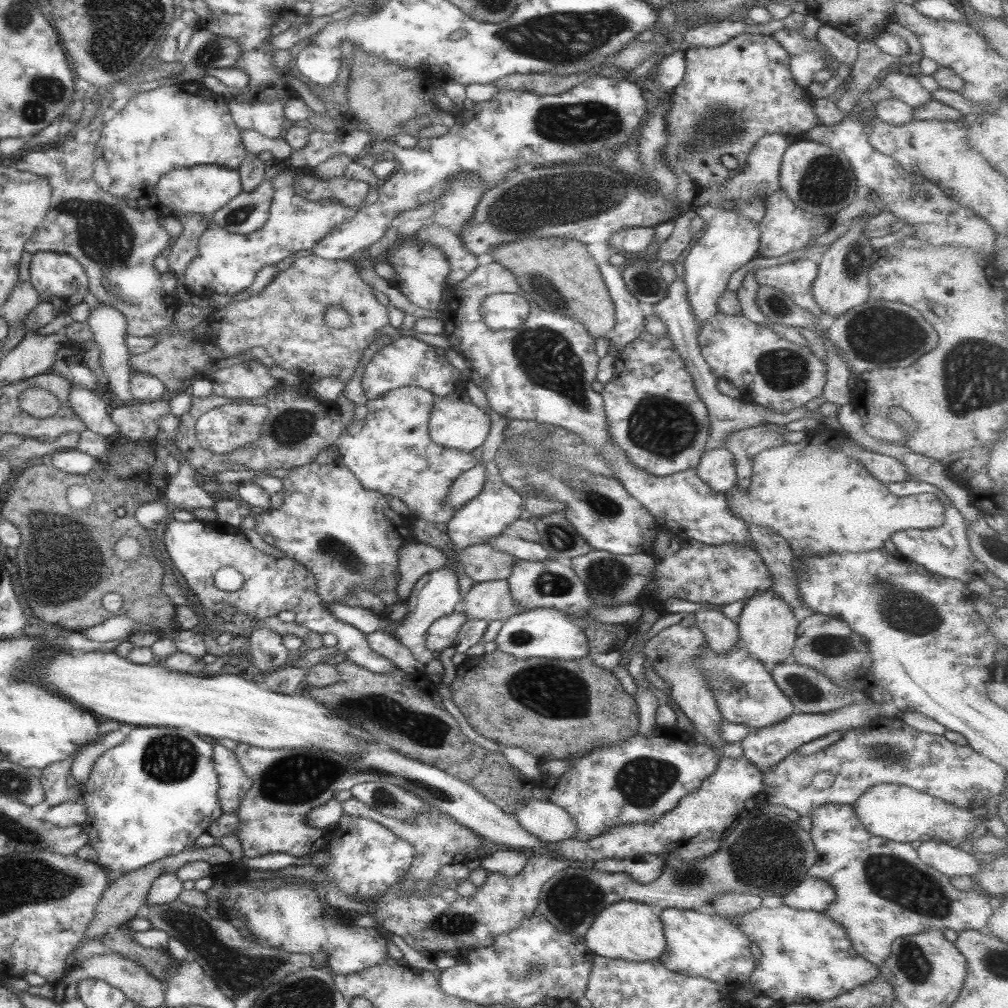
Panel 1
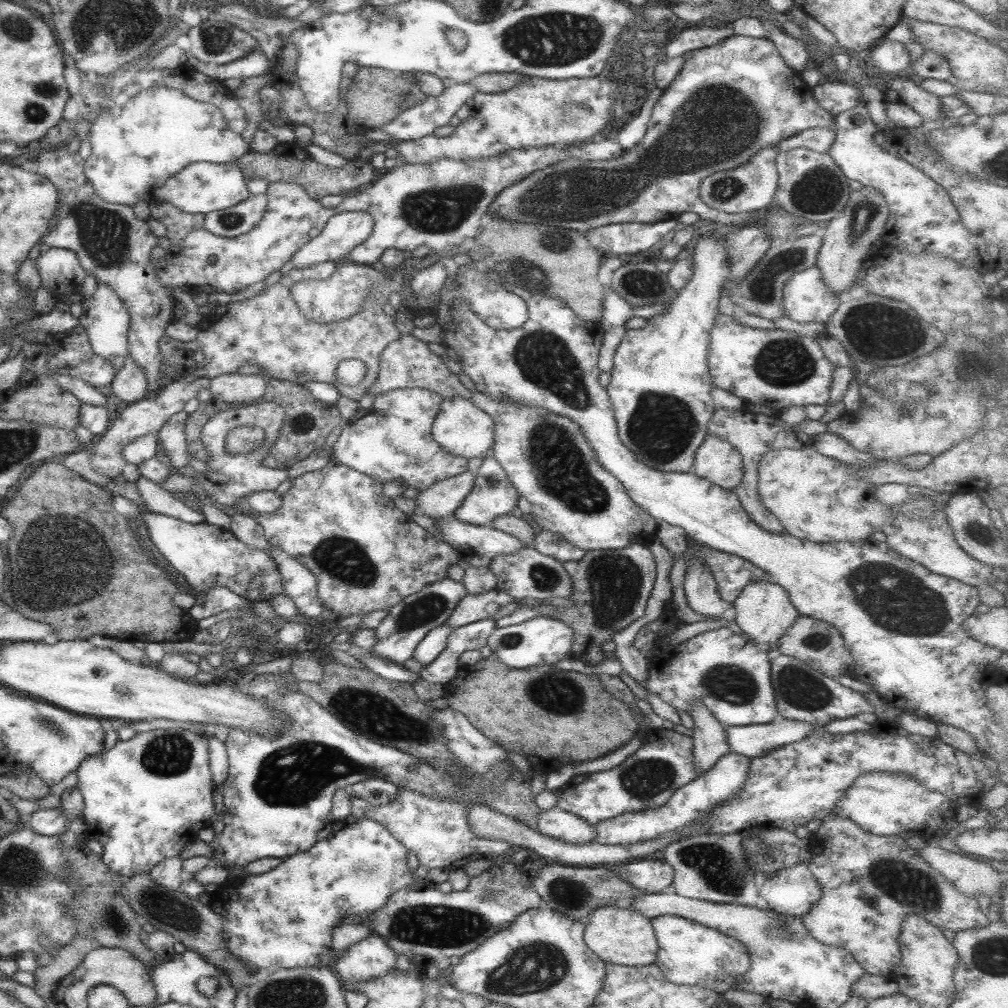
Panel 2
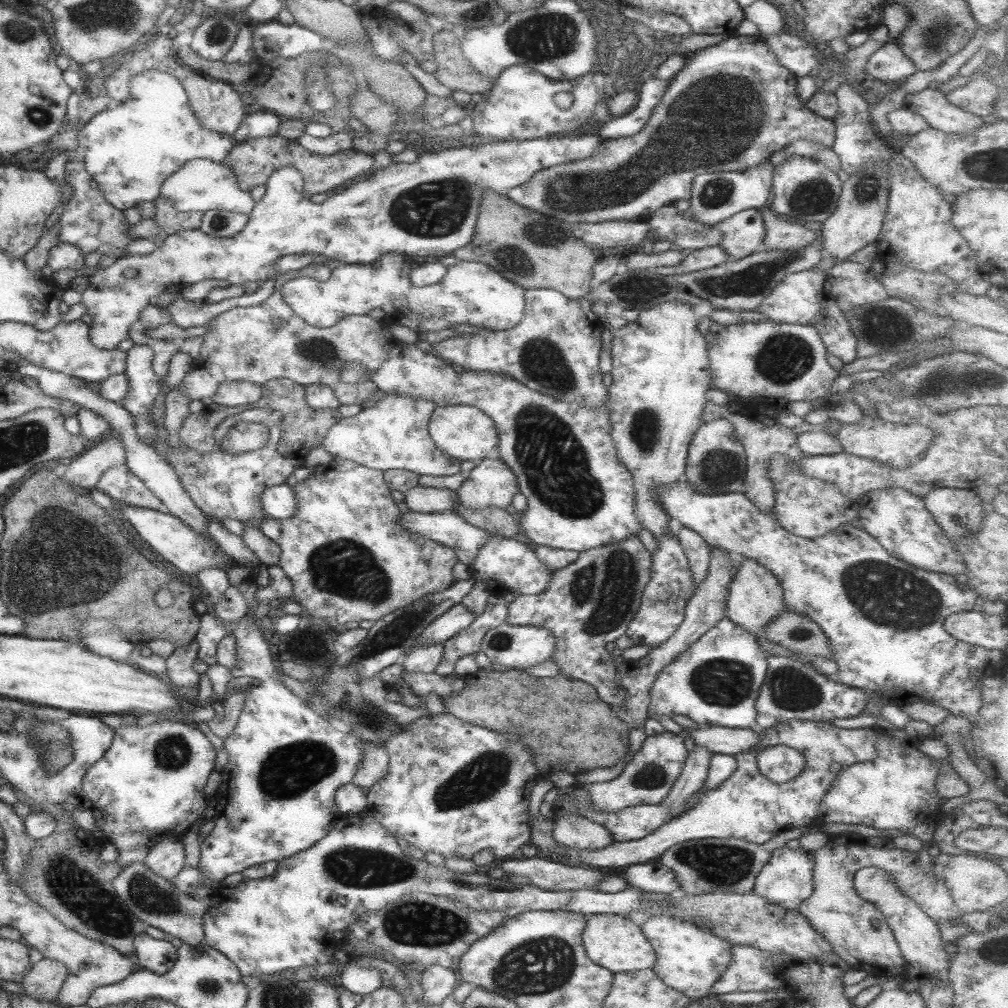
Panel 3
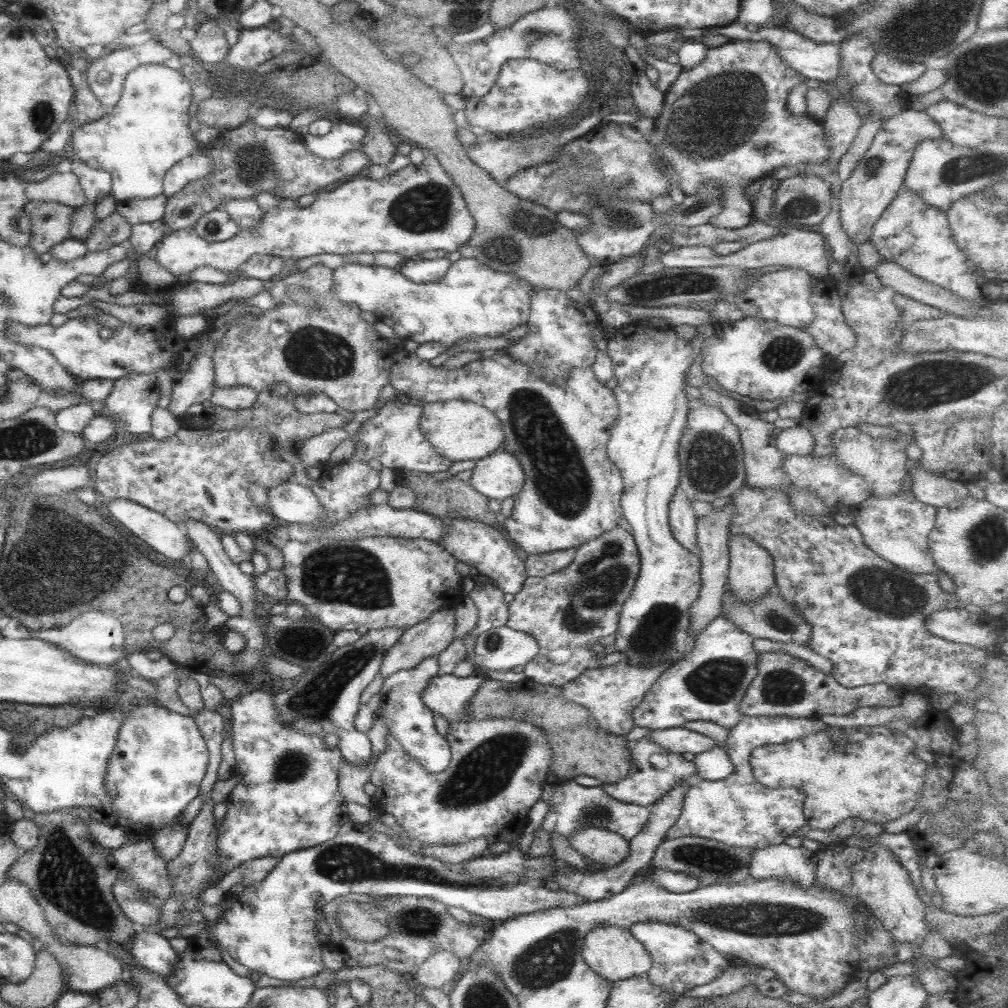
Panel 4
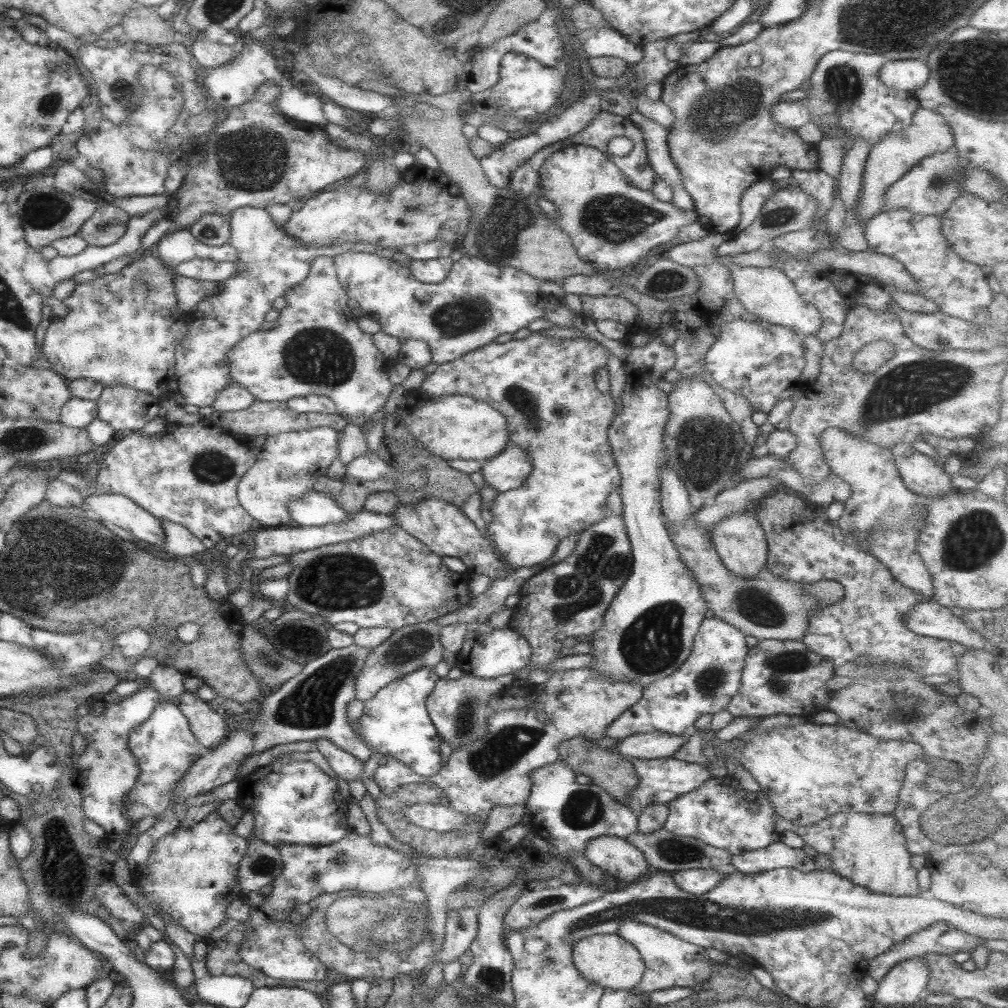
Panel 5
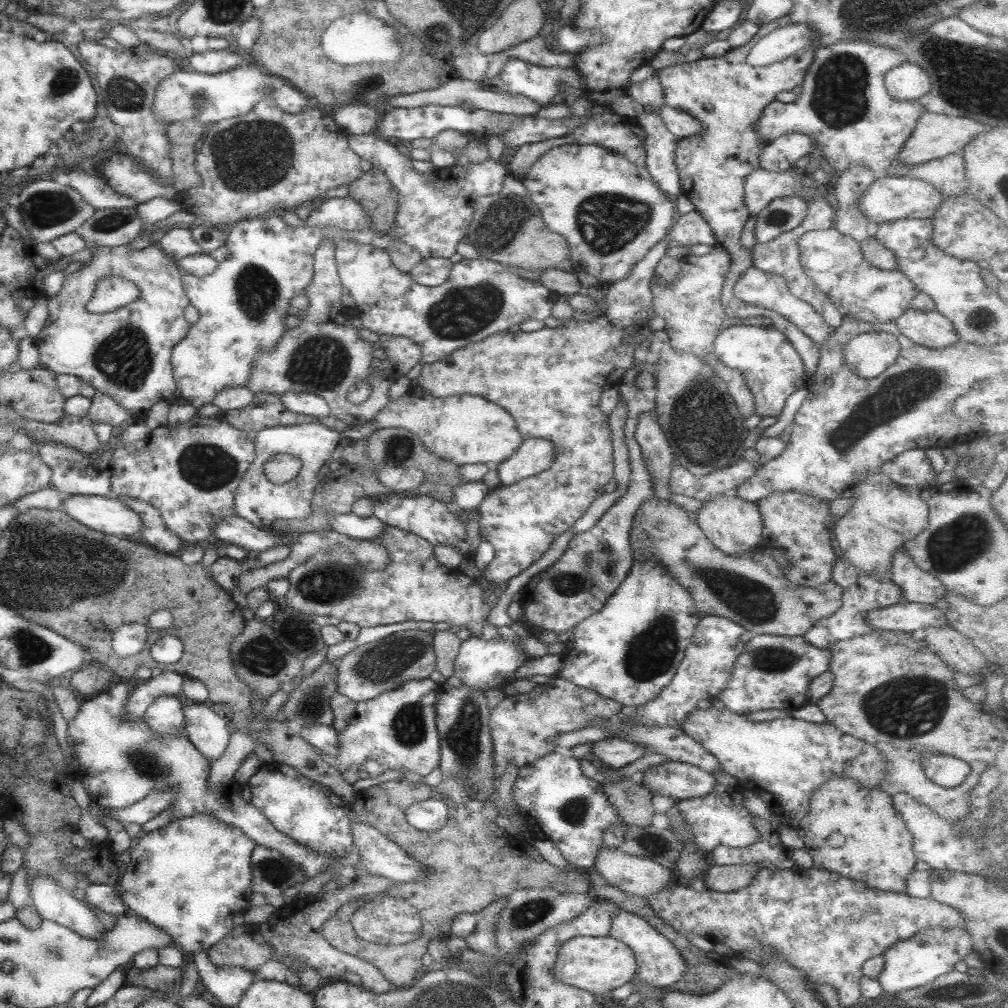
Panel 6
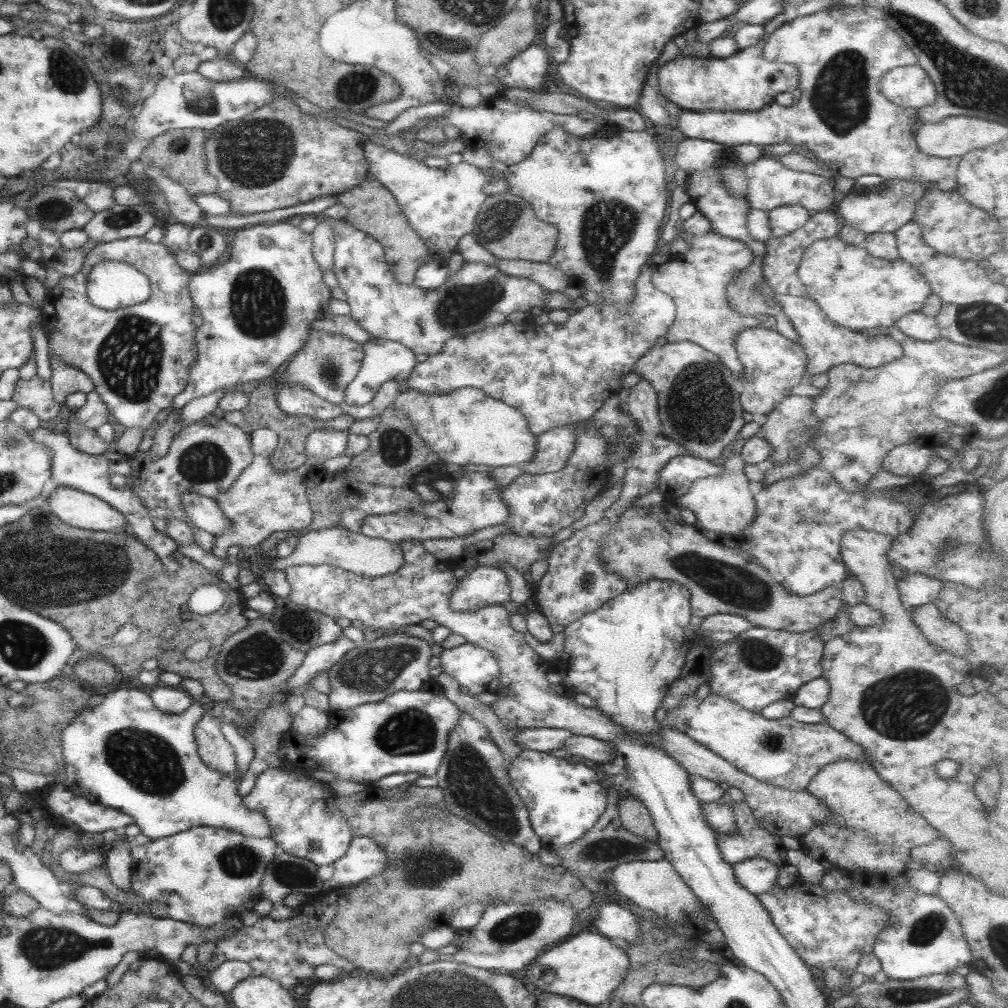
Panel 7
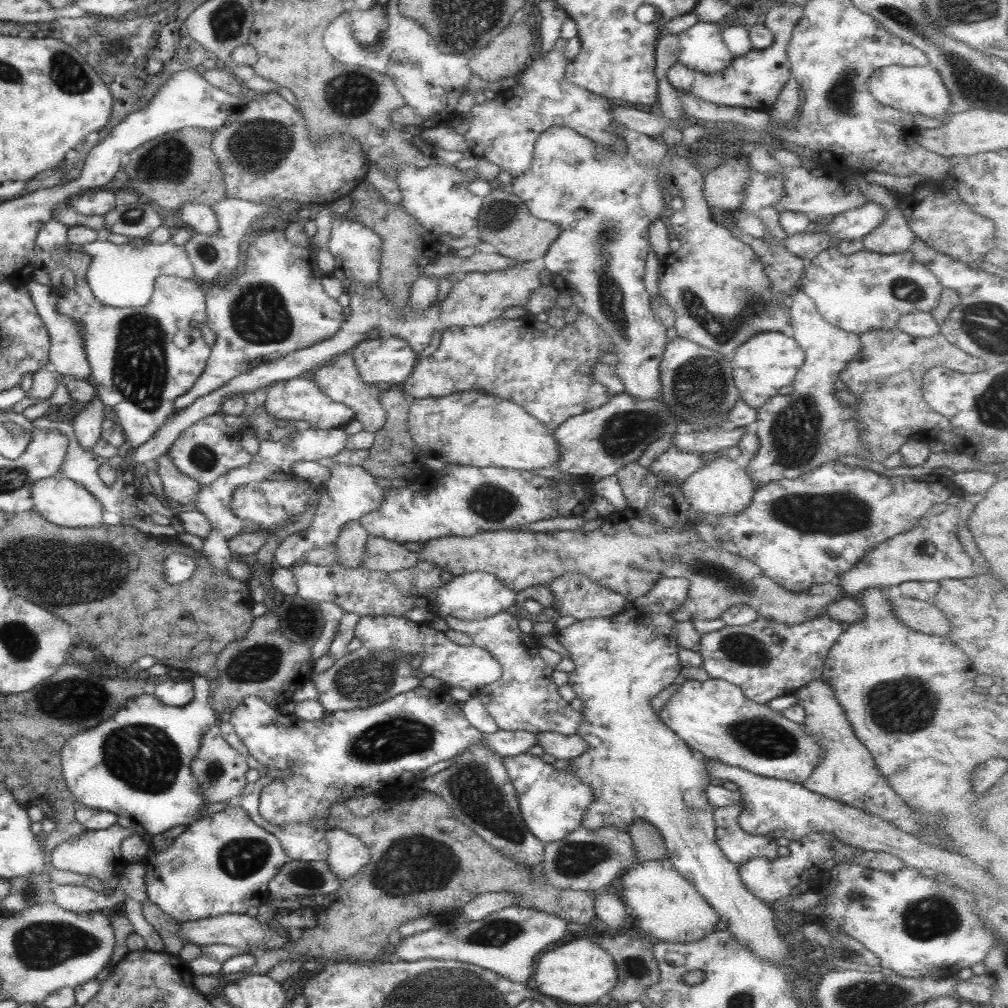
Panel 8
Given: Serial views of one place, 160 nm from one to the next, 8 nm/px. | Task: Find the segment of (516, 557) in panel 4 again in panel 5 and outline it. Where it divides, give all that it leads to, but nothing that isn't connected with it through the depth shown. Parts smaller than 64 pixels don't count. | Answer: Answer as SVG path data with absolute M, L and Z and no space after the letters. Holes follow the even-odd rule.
M425 498L415 504L397 505L388 514L392 516L398 530L420 540L433 554L441 557L459 559L467 571L475 574L484 574L491 580L502 579L508 575L508 568L504 564L492 543L477 530L477 527L466 517L459 507L448 502Z

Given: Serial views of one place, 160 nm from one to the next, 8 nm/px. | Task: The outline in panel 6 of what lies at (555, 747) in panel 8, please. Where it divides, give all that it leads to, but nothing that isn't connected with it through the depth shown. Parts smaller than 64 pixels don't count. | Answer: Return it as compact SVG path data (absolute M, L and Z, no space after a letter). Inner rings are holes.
M614 737L589 743L589 752L589 755L613 769L622 768L647 754L643 751L643 747Z

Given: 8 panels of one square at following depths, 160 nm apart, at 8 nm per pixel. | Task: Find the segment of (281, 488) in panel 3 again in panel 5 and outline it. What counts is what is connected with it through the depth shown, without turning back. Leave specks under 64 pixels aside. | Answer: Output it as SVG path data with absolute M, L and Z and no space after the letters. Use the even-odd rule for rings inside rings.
M313 489L286 504L289 516L297 527L339 524L346 513L330 496Z

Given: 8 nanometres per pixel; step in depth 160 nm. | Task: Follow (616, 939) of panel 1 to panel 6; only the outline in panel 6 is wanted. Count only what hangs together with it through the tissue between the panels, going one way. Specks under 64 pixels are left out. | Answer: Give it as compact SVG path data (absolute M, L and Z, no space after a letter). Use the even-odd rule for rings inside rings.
M574 936L556 950L552 976L561 984L584 990L596 1000L608 998L611 990L632 980L636 962L632 950L610 936Z

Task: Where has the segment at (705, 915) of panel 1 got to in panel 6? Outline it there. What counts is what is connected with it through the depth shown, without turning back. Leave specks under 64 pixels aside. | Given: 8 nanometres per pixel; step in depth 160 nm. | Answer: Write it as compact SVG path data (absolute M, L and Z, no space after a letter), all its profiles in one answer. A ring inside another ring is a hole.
M617 909L613 914L607 936L628 946L635 957L636 969L633 982L649 983L657 989L670 989L684 974L686 966L678 950L661 933L657 932L642 916Z

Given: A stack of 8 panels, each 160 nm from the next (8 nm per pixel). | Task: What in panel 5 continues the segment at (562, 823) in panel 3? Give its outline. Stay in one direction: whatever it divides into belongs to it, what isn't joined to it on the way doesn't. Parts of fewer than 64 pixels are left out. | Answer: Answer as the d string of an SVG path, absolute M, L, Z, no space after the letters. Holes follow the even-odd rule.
M621 837L592 838L585 845L583 854L587 862L604 871L614 882L627 882L631 885L652 872L643 854Z

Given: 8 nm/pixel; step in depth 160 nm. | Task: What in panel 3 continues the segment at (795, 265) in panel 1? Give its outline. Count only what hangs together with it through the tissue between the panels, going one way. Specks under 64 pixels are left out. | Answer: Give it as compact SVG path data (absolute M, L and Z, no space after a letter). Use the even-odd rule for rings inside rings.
M805 270L785 275L771 292L759 304L756 311L770 321L781 324L798 324L807 326L820 311L820 304L827 298L823 290L823 282L829 279L828 271L817 272Z

